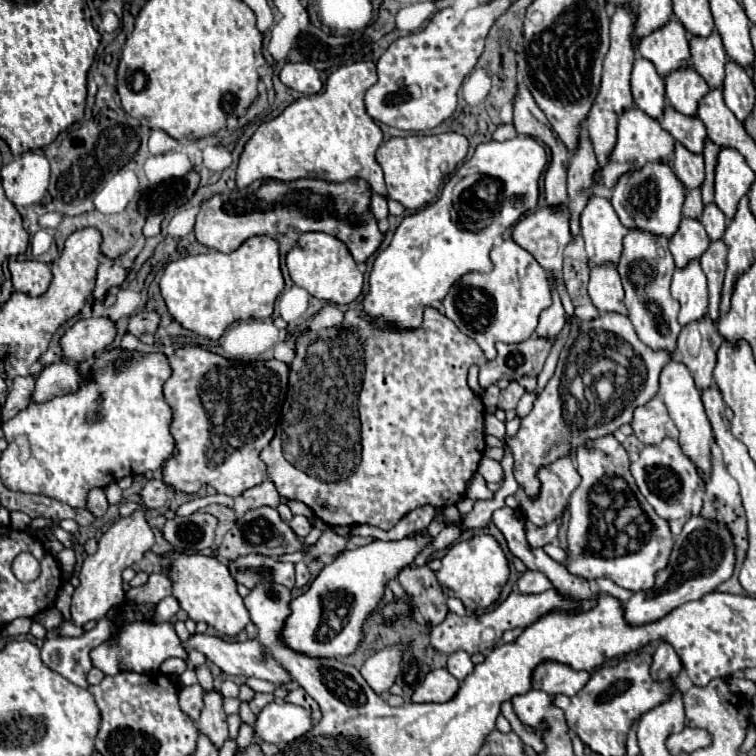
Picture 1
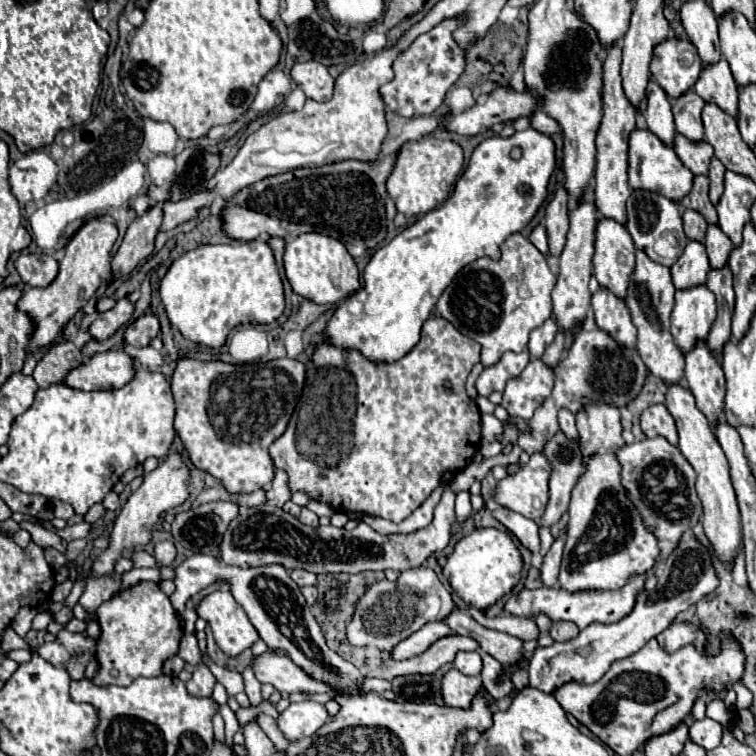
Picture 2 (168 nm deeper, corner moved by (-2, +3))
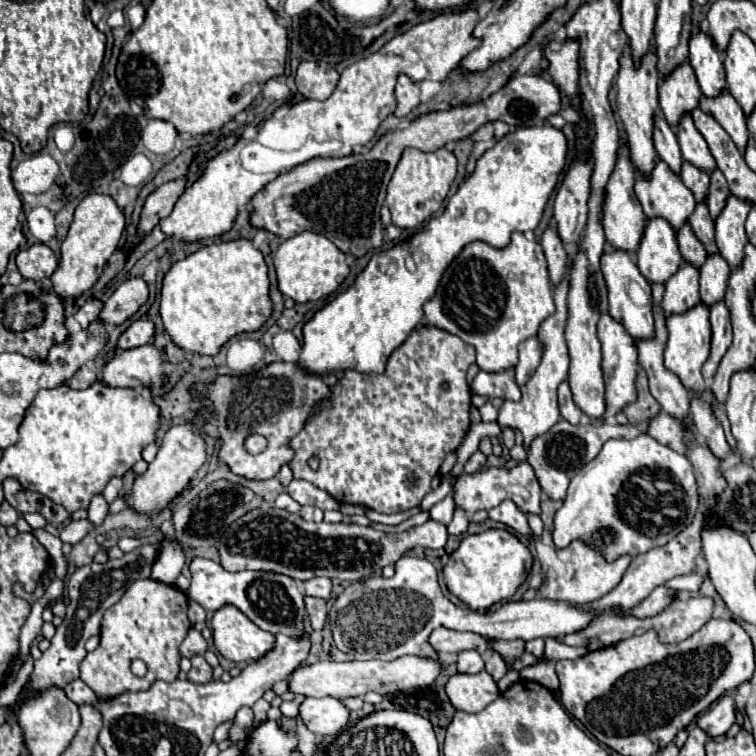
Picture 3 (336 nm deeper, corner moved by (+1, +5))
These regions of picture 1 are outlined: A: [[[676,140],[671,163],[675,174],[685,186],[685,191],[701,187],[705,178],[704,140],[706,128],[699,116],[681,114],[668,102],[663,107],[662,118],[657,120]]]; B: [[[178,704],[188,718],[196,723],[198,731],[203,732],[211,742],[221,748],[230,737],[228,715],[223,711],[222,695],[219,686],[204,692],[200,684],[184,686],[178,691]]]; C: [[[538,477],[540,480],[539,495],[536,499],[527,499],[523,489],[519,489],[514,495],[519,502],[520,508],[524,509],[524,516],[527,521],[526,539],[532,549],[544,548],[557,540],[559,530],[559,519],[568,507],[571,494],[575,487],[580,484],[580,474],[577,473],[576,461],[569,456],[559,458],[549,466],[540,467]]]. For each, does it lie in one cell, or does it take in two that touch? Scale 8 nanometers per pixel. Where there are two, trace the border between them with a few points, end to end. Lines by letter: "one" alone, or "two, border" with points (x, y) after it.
A: two, border (676, 142), (678, 141), (692, 152), (701, 153)
B: two, border (204, 692), (202, 694), (203, 706), (197, 722)
C: two, border (558, 521), (553, 520), (541, 527), (529, 524)

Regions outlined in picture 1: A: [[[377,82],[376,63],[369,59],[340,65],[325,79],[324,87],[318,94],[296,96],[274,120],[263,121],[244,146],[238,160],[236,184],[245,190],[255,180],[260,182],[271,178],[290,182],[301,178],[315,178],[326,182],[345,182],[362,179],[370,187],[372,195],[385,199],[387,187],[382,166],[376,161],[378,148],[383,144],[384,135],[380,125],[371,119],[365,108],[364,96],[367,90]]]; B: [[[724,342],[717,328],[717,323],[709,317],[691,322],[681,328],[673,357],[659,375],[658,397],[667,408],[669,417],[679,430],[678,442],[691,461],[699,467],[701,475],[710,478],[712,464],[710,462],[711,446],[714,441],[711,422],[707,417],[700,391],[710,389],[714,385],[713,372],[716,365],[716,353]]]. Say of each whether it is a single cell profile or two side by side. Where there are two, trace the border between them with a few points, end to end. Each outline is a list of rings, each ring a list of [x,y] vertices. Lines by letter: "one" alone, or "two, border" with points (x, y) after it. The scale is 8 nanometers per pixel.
A: one
B: two, border (673, 357), (686, 367), (694, 380), (694, 384), (700, 390)

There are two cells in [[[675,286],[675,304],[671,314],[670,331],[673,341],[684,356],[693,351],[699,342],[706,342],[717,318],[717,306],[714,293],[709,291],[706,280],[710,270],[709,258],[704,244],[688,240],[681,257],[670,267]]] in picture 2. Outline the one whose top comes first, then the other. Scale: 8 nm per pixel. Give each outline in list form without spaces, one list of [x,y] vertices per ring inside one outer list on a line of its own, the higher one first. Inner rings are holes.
[[[688,240],[681,257],[670,269],[676,290],[706,285],[710,265],[704,244]]]
[[[706,285],[676,290],[670,331],[673,341],[684,356],[699,342],[706,342],[717,318],[714,293]]]

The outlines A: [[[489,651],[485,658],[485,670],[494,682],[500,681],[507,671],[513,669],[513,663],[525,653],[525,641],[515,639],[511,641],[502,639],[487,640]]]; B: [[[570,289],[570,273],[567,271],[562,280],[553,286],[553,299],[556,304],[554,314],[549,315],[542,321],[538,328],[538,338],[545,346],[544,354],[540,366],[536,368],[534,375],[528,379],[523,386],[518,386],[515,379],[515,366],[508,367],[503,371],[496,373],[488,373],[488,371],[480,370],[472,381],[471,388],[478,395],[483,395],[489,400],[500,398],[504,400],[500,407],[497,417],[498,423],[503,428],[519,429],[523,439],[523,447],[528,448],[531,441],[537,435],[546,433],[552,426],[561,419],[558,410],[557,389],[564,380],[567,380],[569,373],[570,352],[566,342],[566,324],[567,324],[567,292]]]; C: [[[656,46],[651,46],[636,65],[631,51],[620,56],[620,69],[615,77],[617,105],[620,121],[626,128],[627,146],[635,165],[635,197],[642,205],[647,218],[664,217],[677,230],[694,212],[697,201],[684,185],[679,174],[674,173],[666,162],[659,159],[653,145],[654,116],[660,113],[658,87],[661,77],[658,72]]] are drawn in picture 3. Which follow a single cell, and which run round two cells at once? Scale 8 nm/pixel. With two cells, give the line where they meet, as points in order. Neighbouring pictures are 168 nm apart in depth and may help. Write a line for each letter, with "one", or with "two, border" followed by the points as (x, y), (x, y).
A: two, border (489, 651), (494, 650), (505, 662), (508, 670)
B: two, border (521, 386), (520, 397), (517, 400), (503, 399)
C: two, border (658, 157), (647, 174), (641, 170), (635, 170)

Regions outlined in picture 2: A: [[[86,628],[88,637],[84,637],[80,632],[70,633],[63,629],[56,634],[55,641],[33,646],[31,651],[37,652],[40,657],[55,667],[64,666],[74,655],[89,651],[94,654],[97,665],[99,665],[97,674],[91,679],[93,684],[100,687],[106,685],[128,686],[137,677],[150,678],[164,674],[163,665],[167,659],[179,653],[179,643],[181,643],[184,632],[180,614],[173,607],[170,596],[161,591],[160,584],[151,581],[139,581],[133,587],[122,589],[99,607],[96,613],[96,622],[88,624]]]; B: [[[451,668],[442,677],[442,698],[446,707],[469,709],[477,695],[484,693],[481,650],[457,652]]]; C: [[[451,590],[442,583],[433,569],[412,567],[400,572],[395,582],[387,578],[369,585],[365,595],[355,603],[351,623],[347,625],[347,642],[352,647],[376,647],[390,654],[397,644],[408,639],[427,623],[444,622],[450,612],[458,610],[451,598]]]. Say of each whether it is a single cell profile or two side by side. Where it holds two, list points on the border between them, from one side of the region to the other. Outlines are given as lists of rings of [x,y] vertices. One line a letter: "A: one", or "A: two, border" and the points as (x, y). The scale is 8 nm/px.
A: two, border (97, 621), (100, 634), (94, 646), (94, 653)
B: two, border (454, 668), (464, 674), (480, 676)
C: one

